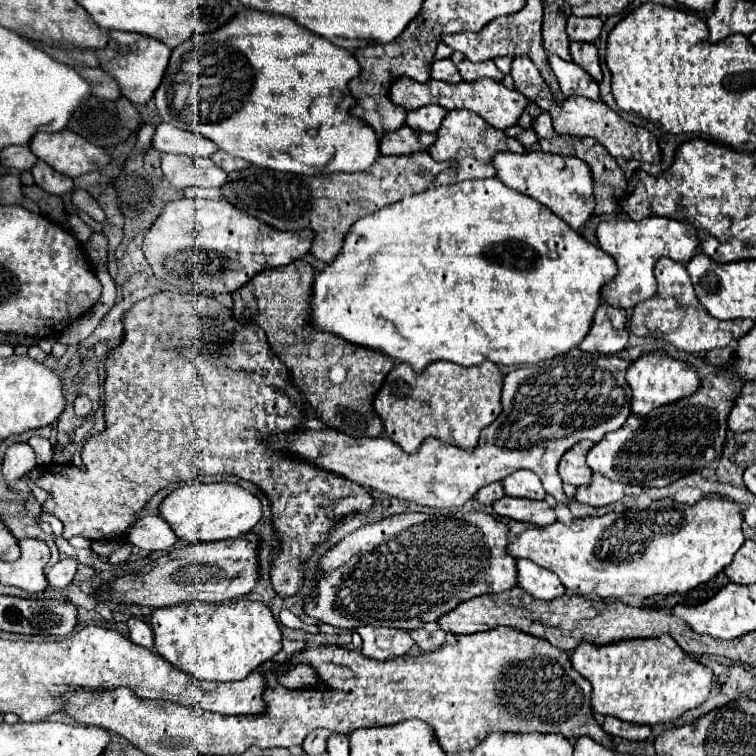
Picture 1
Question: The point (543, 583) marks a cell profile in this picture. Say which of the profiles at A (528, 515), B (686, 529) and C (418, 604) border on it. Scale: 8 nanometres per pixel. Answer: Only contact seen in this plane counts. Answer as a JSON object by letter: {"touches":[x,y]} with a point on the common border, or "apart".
{"A":"apart","B":{"touches":[546,569]},"C":{"touches":[516,573]}}

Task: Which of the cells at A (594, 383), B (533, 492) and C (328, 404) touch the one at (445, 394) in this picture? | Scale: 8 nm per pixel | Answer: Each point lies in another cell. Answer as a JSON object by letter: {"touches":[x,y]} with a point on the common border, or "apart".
{"A":{"touches":[448,442]},"B":"apart","C":{"touches":[374,400]}}

